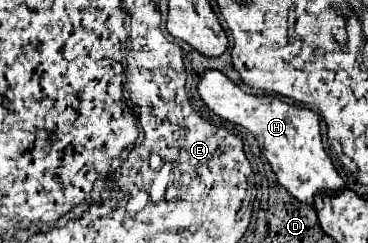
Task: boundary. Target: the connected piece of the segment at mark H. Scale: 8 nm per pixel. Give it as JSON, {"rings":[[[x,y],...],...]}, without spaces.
{"rings":[[[208,70],[202,76],[198,90],[214,114],[232,124],[244,126],[256,136],[262,154],[276,172],[280,186],[284,186],[296,200],[314,206],[316,194],[338,194],[344,188],[342,176],[336,172],[330,156],[322,146],[320,120],[314,110],[286,104],[274,96],[248,94],[218,70]]]}

